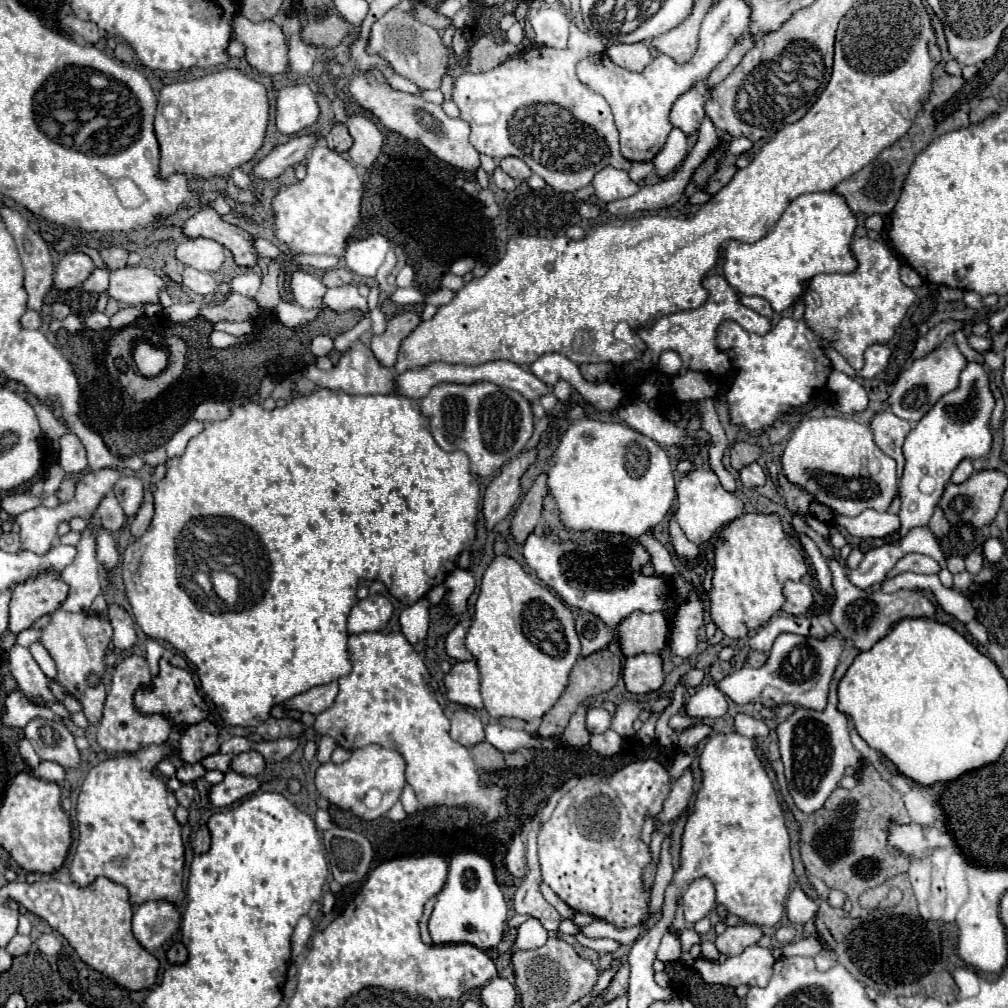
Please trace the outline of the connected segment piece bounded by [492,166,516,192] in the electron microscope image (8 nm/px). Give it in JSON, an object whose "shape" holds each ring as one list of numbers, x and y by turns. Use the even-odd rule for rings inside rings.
{"shape":[[496,166,496,170,492,172,492,180,494,180,494,184,500,188,500,190,514,190,516,188,516,182,514,182,514,178,510,178,500,166]]}

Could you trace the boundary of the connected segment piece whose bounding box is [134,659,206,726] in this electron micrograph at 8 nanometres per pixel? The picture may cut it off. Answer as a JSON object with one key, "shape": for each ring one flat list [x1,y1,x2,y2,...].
{"shape":[[164,659,159,662,159,675,152,680,152,686,148,690,138,690,134,700,136,700,134,704,140,712,144,712,144,714,164,714,176,726,178,724,202,722,206,718,206,704,204,704,202,696,198,694,192,676,182,668,168,664,168,661]]}

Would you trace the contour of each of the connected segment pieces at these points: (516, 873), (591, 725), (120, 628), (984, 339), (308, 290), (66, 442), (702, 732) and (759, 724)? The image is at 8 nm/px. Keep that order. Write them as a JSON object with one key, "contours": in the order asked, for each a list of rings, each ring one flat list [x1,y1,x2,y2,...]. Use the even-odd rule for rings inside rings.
{"contours":[[[514,836,512,842,508,844,508,854,504,858,504,864,514,878,526,876,526,846,518,836]],[[594,708,586,714,586,728,590,734,602,734,610,728,610,720,612,716,604,708]],[[110,604,108,606,108,620,114,628,112,644,120,650,132,650,136,644,136,630,134,630,132,616,122,606]],[[970,336,968,338,968,342,970,342,970,346,972,348,976,348,978,352,988,352,990,348,992,348,992,338,990,336]],[[298,268,290,276,290,290,292,290,294,302,300,304,302,308,310,310,310,308,320,308,326,286,322,284,322,280,318,276,312,276,310,272]],[[74,434,62,436,58,464,62,466,62,470,66,474,78,474,78,472,86,470,86,466,88,466,86,450,84,450,82,442,78,440,78,436,74,436]],[[704,724,692,726,680,734,680,746,696,746,702,738,708,736,708,732,710,732,710,728]],[[736,714,734,724,736,724,736,732,746,736,746,738,752,738,752,736,766,738,770,734,770,730,764,724,764,720,756,720,756,718,748,716,748,714]]]}

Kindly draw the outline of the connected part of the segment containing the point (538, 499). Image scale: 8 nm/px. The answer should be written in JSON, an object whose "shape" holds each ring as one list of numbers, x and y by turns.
{"shape":[[546,474,538,476,532,484,532,488,526,492,522,498,520,506,516,508,512,522,510,522,510,536,518,542,524,544,528,534,536,528,542,512,542,500,548,496,548,486,546,486]]}

